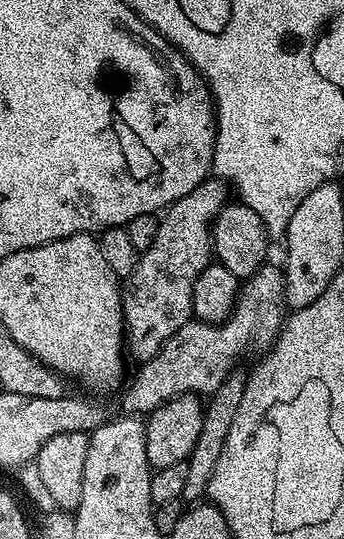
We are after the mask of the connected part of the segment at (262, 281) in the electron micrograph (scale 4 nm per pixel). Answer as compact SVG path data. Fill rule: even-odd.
M264 264L252 278L239 287L239 296L227 321L218 324L192 320L187 322L148 362L138 367L135 379L122 387L123 406L128 415L146 416L169 399L182 394L210 396L232 374L235 358L246 354L262 355L270 350L289 314L285 296L285 274L272 264Z

